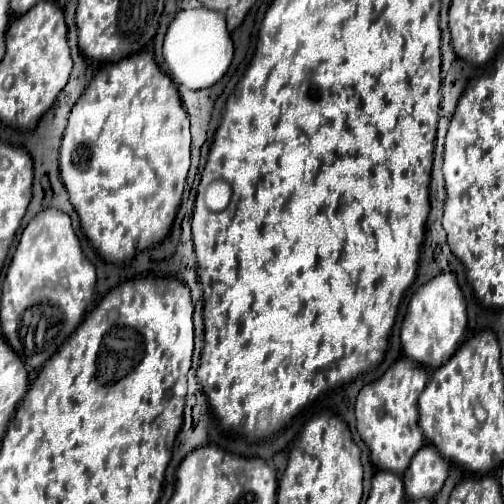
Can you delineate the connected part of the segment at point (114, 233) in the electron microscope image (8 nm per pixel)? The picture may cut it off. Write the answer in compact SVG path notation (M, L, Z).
M150 53L132 55L128 59L122 59L120 63L104 65L96 73L96 77L90 81L84 95L78 99L76 107L72 109L70 119L68 119L68 127L64 131L62 149L60 149L60 175L62 175L62 181L68 189L68 193L70 193L70 201L74 203L74 207L78 211L80 227L86 233L86 237L92 241L92 245L98 249L98 253L104 257L104 261L108 261L108 263L132 261L136 253L140 253L148 247L156 247L170 233L172 221L176 217L184 187L186 187L188 167L190 167L190 121L188 121L188 113L178 97L178 87L174 85L174 81L156 65L156 61Z

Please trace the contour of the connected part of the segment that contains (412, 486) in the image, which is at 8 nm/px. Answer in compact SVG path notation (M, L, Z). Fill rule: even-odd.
M424 445L412 459L408 471L404 473L404 493L406 499L418 501L418 499L434 499L436 493L442 489L444 481L448 477L448 463L432 451L432 447Z

